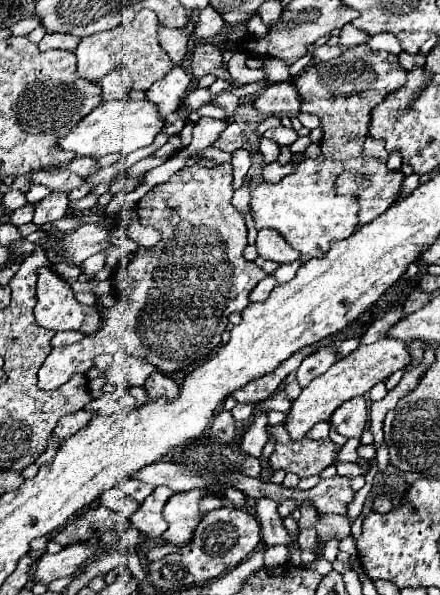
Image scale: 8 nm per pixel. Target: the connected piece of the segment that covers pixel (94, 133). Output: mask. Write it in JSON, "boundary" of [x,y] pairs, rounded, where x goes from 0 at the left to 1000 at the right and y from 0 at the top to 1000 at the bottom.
{"boundary":[[[284,163],[243,173],[234,170],[220,183],[193,193],[148,230],[139,230],[134,247],[143,254],[166,254],[175,261],[234,264],[248,257],[275,257],[284,264],[307,250],[343,244],[352,227],[366,220],[366,213],[370,213],[370,200],[357,190],[357,176],[334,166],[302,170],[298,163]]]}

